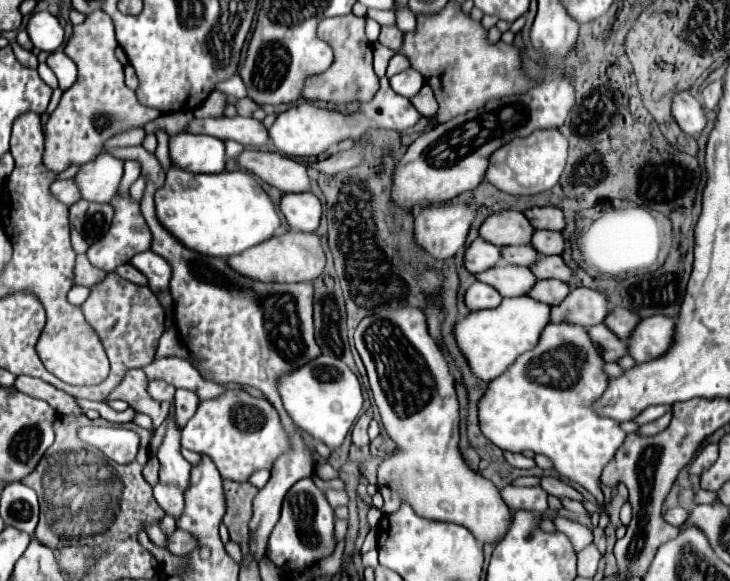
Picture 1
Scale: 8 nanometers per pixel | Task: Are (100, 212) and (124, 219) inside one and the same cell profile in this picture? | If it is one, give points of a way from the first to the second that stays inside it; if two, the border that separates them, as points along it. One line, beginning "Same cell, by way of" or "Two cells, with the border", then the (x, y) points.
Two cells, with the border (90, 246), (93, 243), (99, 241), (99, 239), (102, 239), (107, 234), (107, 231), (110, 229), (114, 217), (114, 209), (110, 203)

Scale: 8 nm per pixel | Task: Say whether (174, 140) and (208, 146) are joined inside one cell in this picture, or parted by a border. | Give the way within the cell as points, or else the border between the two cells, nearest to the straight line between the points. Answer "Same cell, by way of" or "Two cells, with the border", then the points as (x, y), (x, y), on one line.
Same cell, by way of (191, 145)

